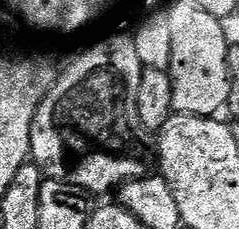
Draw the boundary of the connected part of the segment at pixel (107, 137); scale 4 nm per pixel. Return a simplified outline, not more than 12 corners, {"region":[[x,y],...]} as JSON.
{"region":[[127,31],[58,75],[33,123],[42,177],[116,193],[154,171]]}

